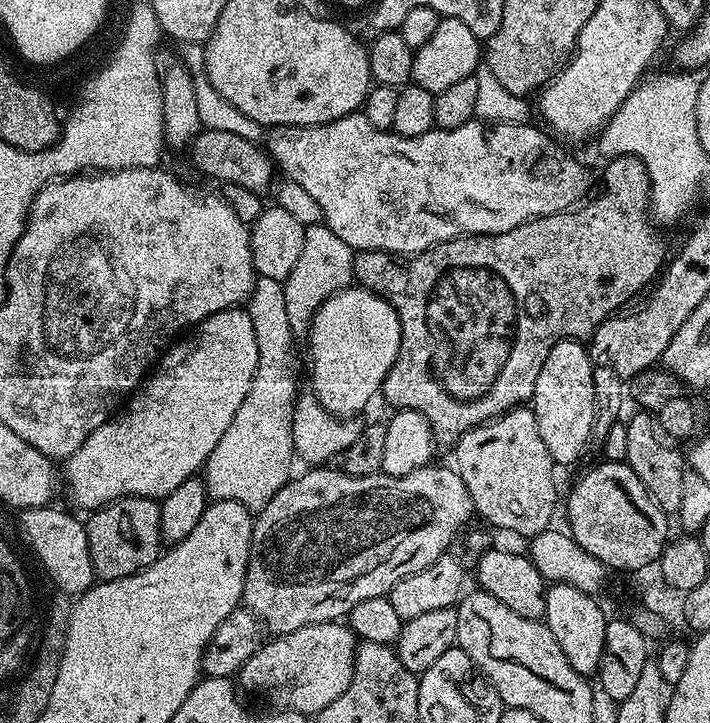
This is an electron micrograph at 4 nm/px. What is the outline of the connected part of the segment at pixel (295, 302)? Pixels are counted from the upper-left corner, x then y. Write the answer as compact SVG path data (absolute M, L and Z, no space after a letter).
M310 224L305 227L302 255L294 270L283 281L282 291L286 298L286 314L292 331L307 333L314 314L333 295L353 281L355 251L342 238L334 234L326 224Z

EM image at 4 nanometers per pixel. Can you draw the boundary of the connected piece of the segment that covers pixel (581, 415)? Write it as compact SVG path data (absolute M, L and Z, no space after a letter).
M559 340L550 354L546 354L546 362L542 362L530 407L553 465L574 463L583 454L584 447L589 447L596 417L593 363L587 347L579 340Z

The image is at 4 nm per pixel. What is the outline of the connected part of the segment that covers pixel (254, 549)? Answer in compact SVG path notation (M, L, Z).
M312 466L306 470L309 472L302 473L297 480L296 477L289 479L288 483L282 486L282 490L278 490L278 494L274 494L274 498L270 498L270 502L266 502L264 509L255 517L252 526L252 545L250 546L250 558L248 559L248 569L246 570L242 604L248 611L253 612L257 616L261 625L269 633L283 634L285 632L293 632L302 626L321 624L327 620L343 621L347 617L348 612L354 610L354 606L358 606L358 602L362 602L366 598L387 596L390 589L394 586L394 582L406 578L406 574L417 572L426 566L430 566L430 562L434 562L439 556L445 555L448 548L452 545L453 538L471 521L468 519L473 519L474 509L470 494L466 490L460 475L451 467L436 468L437 466L429 466L414 470L405 476L385 476L383 474L348 476L339 467L332 467Z

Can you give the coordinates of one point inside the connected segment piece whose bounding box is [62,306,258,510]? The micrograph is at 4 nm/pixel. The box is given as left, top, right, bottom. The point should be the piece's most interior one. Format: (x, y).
(178, 414)

